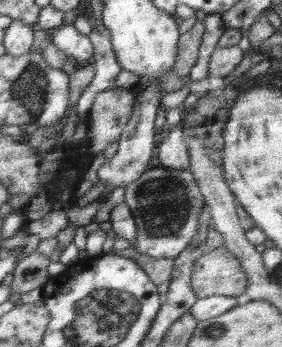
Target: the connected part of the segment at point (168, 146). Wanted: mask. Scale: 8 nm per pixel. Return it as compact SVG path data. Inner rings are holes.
M182 123L172 128L167 137L161 138L158 146L158 165L190 170L192 168L192 154L185 138Z

